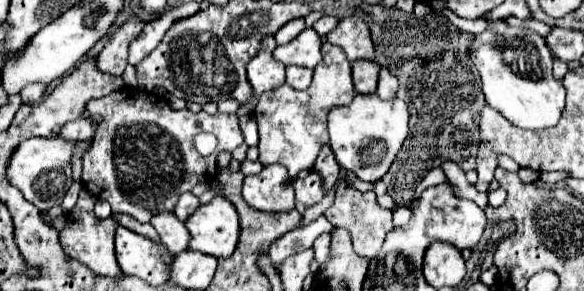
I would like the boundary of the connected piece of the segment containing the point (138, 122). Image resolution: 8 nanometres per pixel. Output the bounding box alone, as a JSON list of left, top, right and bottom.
[82,88,244,222]

